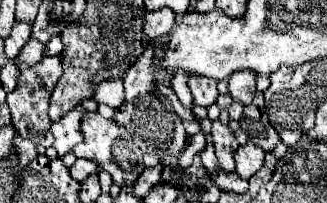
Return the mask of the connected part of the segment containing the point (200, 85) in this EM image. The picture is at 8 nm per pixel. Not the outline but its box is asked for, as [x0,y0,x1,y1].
[188,77,218,107]

